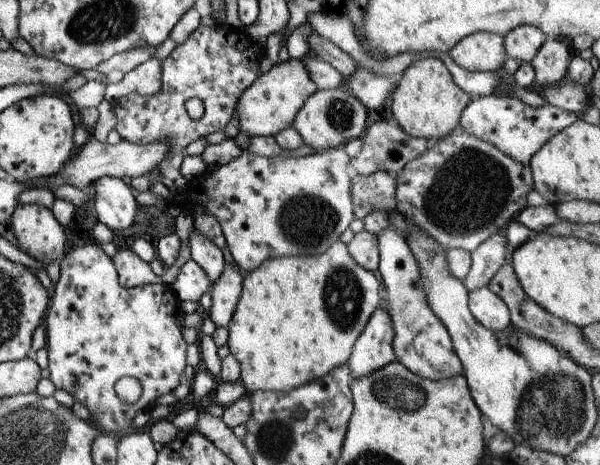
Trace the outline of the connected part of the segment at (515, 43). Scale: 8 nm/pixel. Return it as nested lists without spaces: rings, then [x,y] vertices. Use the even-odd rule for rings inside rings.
[[[517,26],[504,35],[506,57],[513,58],[519,63],[530,62],[546,39],[543,32],[533,26]]]

